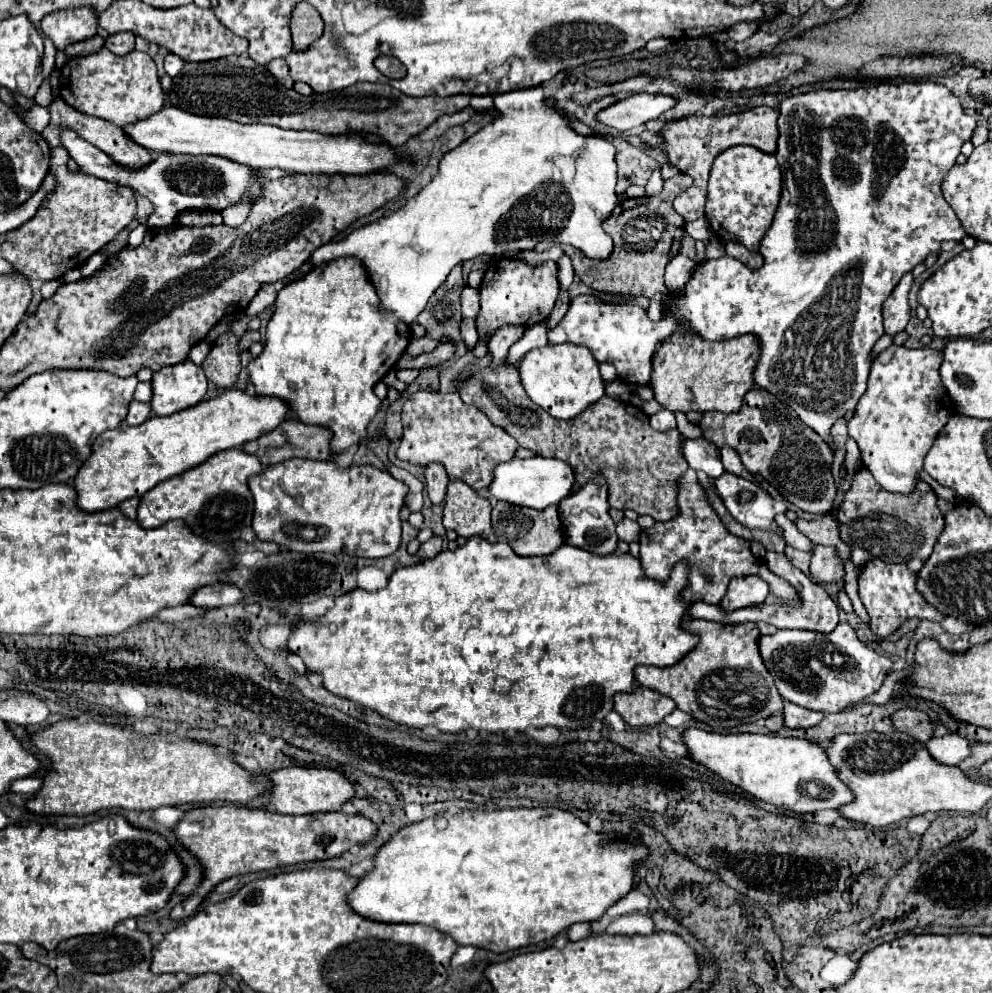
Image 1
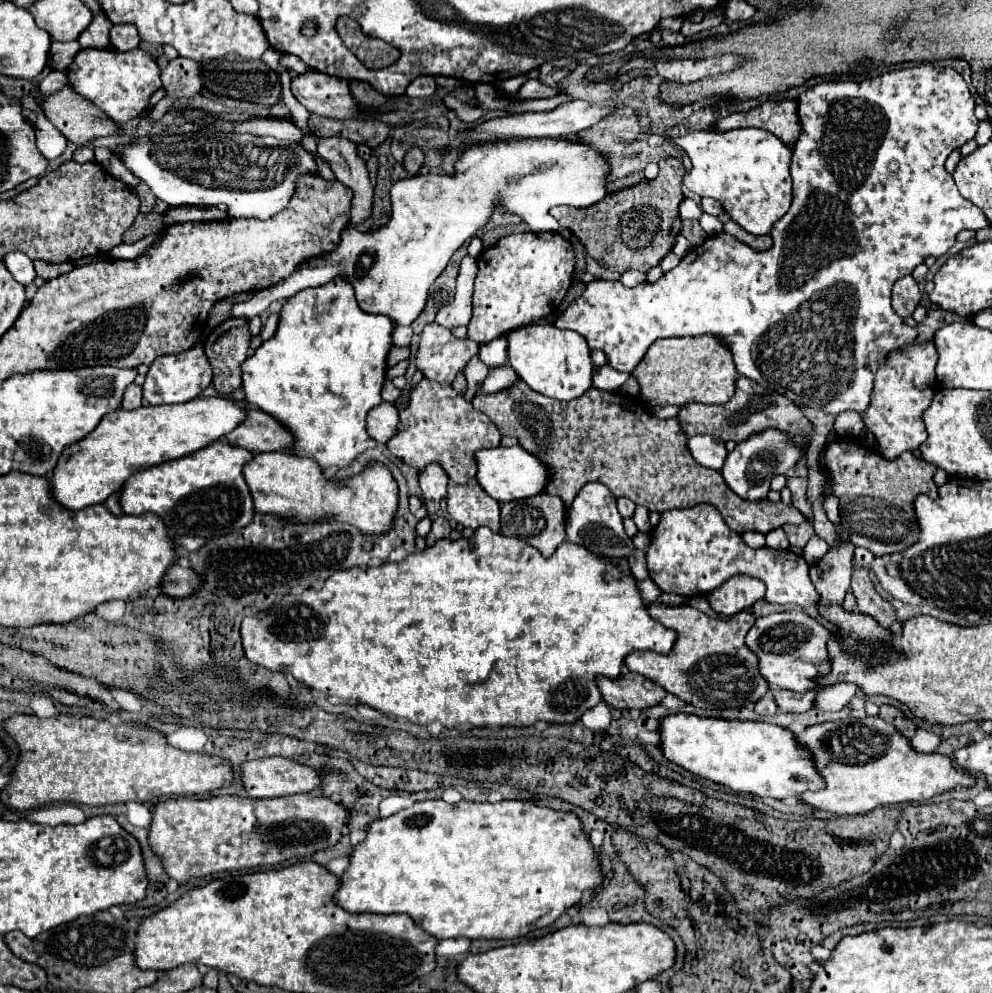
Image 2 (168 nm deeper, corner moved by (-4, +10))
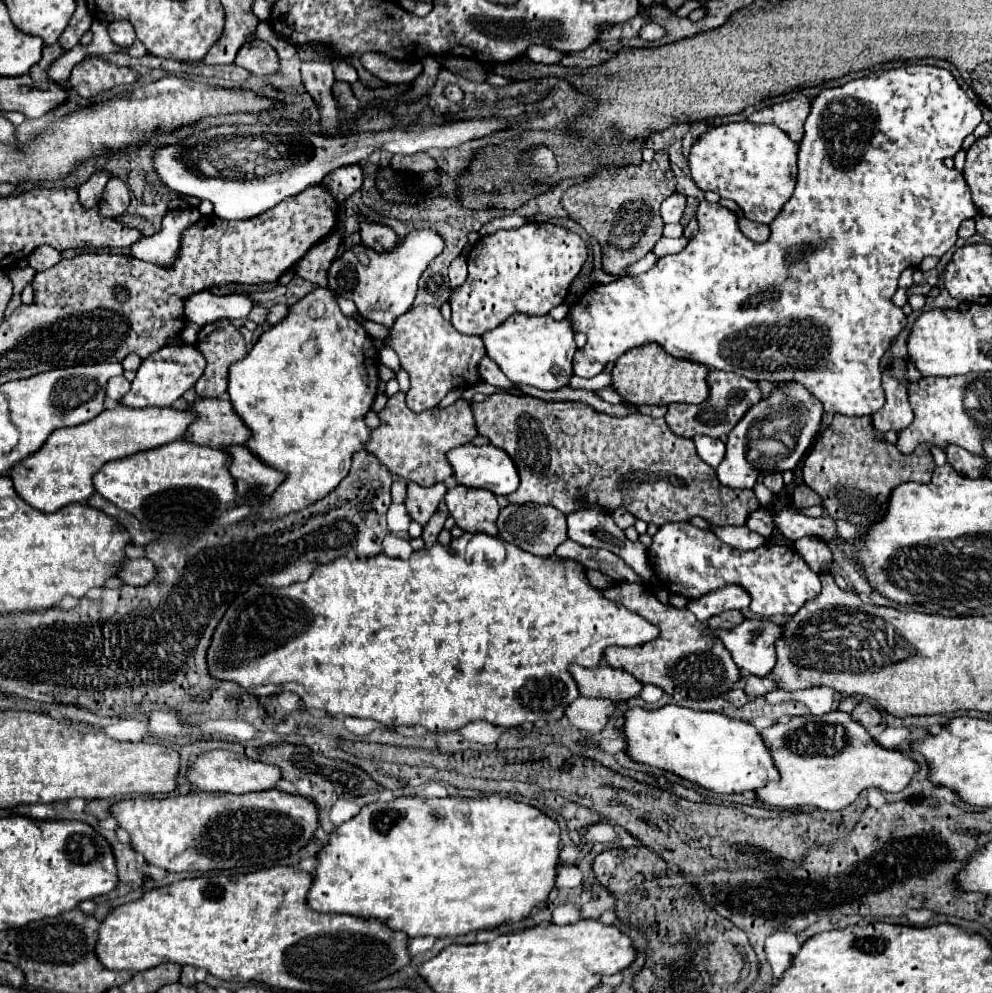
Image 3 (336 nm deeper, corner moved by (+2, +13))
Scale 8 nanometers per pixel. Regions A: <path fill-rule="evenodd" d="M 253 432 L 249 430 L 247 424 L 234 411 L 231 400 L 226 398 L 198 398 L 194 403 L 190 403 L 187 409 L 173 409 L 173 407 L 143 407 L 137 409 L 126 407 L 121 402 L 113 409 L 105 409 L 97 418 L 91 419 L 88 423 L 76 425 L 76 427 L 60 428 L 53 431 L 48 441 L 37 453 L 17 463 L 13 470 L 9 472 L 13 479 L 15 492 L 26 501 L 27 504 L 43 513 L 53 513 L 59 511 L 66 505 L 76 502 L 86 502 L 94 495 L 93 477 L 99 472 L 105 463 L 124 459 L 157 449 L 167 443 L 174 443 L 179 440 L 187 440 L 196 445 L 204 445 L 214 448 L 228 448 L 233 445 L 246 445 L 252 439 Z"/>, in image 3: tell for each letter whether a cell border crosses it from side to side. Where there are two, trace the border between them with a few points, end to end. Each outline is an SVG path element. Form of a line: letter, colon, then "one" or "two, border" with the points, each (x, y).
A: two, border (188, 408), (194, 410), (197, 416), (186, 429), (184, 439)

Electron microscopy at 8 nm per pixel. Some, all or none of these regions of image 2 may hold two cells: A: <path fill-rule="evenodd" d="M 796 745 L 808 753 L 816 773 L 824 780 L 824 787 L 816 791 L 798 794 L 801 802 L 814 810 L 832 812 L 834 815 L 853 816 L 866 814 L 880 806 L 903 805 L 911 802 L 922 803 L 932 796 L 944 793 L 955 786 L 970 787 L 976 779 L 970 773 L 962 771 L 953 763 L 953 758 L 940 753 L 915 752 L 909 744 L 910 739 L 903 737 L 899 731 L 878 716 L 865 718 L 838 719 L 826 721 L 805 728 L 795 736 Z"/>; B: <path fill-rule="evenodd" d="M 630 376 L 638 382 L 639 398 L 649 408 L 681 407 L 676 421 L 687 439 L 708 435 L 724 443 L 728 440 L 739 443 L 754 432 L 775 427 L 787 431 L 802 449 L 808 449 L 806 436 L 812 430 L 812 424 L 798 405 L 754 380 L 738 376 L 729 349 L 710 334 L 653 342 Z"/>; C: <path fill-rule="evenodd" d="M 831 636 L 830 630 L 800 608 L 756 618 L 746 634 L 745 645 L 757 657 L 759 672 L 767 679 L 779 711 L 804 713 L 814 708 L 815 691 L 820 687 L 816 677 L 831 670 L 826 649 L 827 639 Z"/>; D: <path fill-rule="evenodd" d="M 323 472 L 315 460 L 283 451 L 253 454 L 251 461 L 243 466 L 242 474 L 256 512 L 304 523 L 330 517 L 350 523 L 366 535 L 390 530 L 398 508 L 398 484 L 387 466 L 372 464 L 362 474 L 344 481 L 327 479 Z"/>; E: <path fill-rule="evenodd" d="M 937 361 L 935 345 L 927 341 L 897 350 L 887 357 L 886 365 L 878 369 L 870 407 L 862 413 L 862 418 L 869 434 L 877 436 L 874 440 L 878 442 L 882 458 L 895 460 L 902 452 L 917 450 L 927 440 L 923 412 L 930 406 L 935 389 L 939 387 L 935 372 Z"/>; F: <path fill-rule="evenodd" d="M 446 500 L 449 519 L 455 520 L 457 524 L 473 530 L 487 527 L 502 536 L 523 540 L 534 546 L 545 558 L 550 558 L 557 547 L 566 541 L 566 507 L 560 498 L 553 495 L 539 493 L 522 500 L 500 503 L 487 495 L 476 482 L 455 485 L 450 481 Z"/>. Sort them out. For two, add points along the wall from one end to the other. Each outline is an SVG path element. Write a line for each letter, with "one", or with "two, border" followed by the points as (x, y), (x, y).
A: one
B: two, border (738, 376), (734, 380), (734, 392), (726, 401), (719, 404), (690, 402), (681, 407)
C: two, border (771, 690), (773, 688), (783, 688), (803, 692), (811, 689), (814, 692)
D: one
E: one
F: two, border (500, 503), (499, 518), (500, 532)

